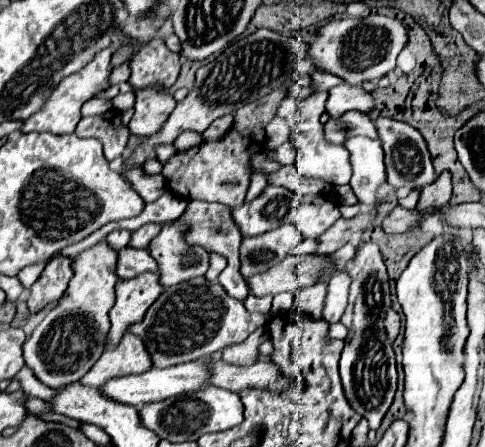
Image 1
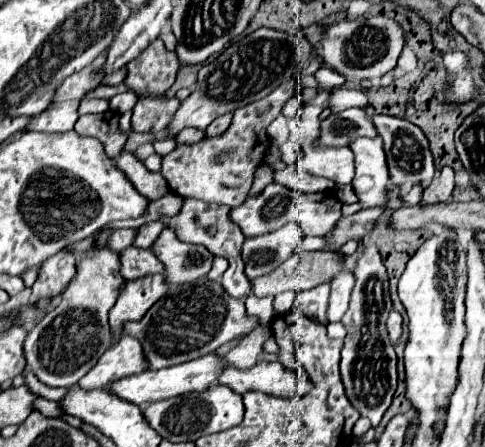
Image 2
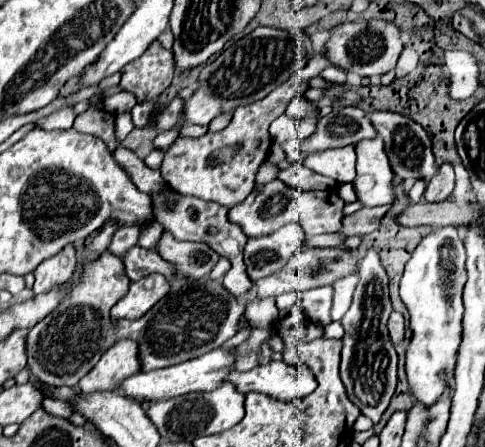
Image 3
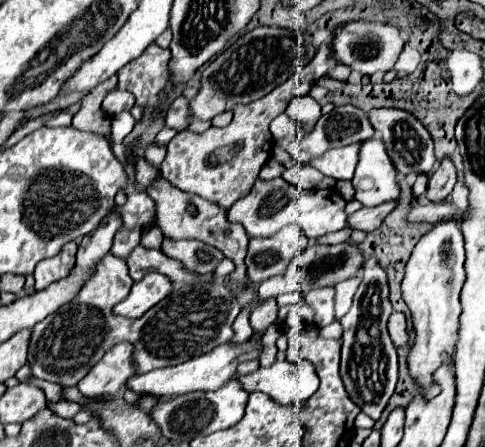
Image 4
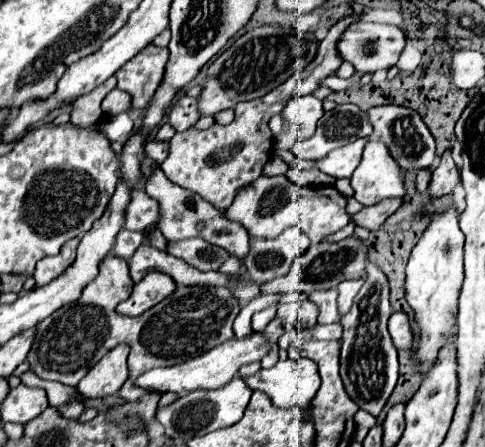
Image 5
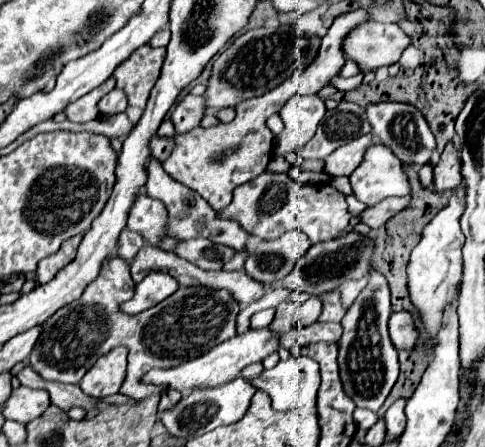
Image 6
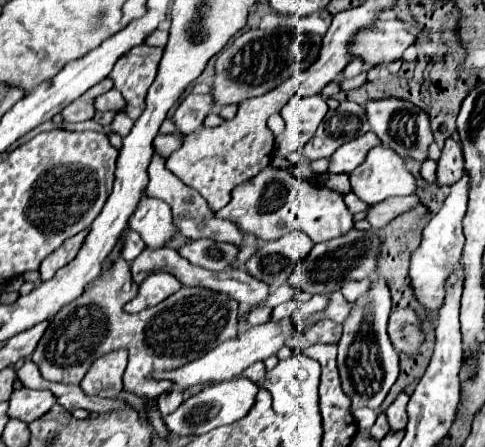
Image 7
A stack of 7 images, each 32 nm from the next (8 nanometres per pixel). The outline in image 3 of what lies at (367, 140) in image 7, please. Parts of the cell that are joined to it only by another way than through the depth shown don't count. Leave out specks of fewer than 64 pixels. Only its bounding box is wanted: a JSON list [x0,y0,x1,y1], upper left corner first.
[302,146,356,182]

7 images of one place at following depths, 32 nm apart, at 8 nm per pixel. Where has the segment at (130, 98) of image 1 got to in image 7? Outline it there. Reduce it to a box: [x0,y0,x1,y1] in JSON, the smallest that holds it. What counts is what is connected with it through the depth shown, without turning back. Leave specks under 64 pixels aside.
[94,90,124,112]

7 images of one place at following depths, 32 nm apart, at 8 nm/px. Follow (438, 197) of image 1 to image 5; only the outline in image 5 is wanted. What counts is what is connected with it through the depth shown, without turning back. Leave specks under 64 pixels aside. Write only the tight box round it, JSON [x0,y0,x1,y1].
[430,150,460,196]

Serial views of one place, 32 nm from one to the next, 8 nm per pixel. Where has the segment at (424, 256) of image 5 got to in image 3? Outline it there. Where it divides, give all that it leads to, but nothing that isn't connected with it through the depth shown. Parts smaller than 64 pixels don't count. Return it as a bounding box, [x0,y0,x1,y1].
[400,226,466,406]

